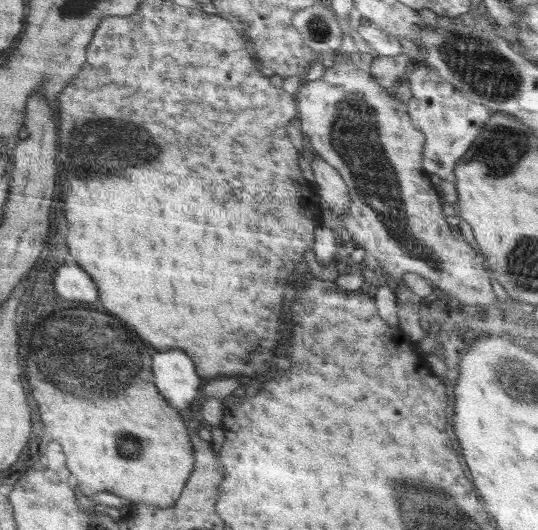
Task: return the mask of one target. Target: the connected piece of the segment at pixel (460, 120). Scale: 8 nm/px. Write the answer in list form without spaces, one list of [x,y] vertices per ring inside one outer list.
[[[419,64],[409,76],[409,88],[412,98],[407,103],[407,112],[413,127],[424,134],[422,165],[428,173],[442,177],[444,181],[454,183],[454,168],[458,159],[468,151],[474,139],[482,131],[490,111],[480,103],[470,101],[451,83],[442,79],[434,69]]]

